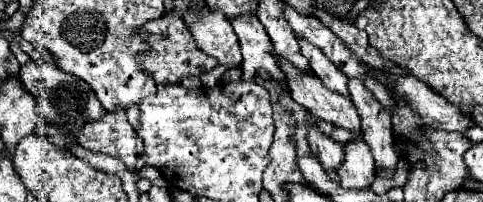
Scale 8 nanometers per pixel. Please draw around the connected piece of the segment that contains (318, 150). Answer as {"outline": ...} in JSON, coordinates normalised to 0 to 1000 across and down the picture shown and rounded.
{"outline":[[[646,579],[646,609],[650,609],[646,658],[638,658],[642,738],[675,847],[696,847],[712,807],[712,718],[663,658],[663,639],[654,629],[654,579]]]}

